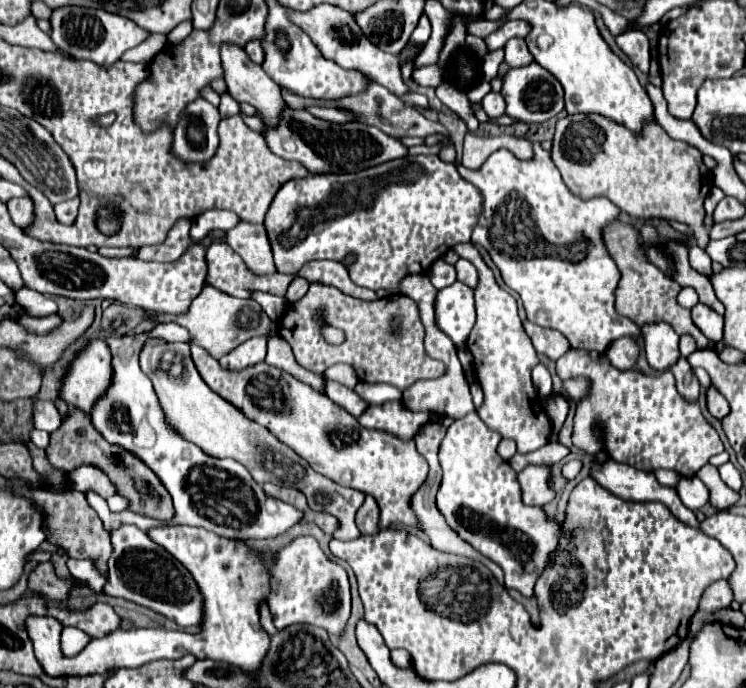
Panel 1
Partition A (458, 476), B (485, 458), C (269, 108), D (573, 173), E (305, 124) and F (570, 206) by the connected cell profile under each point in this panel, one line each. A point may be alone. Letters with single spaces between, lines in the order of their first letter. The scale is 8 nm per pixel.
A B
C
D
E
F

